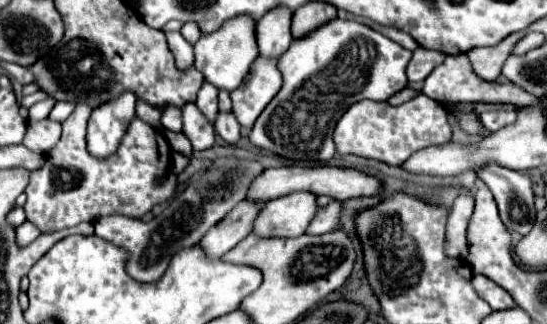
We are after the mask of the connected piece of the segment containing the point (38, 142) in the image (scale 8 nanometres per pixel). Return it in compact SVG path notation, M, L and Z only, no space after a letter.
M45 118L39 122L29 122L23 144L35 152L47 152L59 142L59 138L61 138L61 124Z

